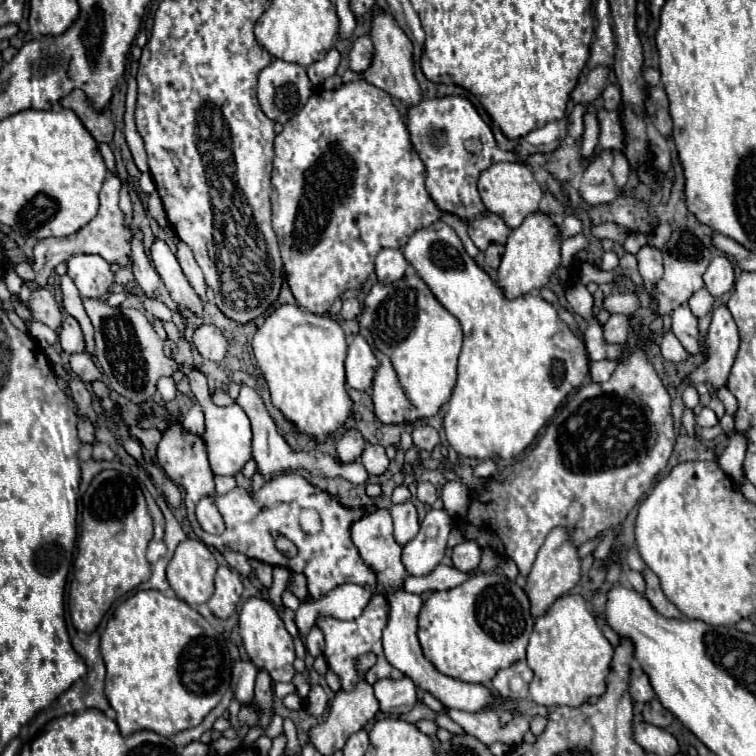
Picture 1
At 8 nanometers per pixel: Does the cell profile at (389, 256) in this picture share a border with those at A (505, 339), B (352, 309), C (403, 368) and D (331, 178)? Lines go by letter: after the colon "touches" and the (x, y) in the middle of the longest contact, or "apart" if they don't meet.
A: touches (405, 259)
B: apart
C: touches (395, 281)
D: touches (381, 250)

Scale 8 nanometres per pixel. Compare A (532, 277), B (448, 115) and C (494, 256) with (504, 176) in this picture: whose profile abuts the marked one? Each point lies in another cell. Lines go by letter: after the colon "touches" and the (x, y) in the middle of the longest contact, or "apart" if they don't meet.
A: touches (524, 218)
B: touches (484, 170)
C: apart

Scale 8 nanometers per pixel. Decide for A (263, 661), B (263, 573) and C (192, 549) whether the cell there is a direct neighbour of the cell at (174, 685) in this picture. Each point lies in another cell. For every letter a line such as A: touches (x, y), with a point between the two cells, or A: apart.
A: apart
B: apart
C: touches (184, 601)

